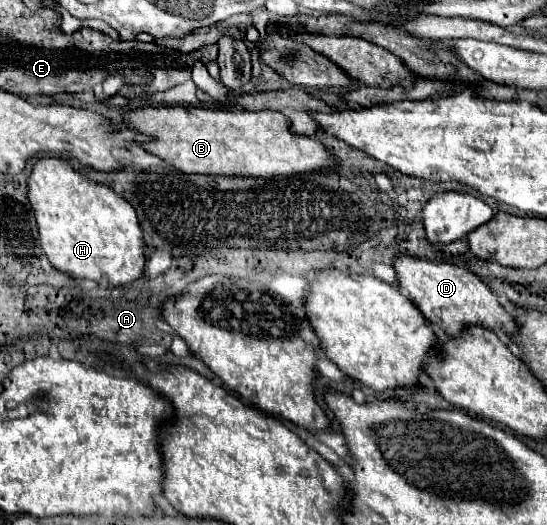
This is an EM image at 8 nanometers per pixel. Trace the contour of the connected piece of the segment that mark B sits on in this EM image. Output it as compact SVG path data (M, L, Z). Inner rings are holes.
M144 105L130 109L128 119L116 127L134 129L150 137L150 141L142 143L142 147L182 173L238 173L250 177L274 177L286 173L304 173L306 169L320 169L326 165L326 161L330 161L330 153L322 149L320 141L290 133L286 117L272 109L244 111Z

